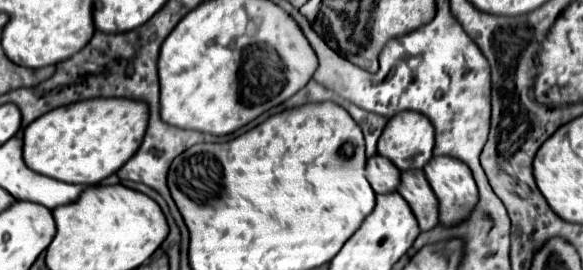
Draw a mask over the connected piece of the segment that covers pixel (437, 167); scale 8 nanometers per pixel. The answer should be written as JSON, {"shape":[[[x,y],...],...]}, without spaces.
{"shape":[[[433,157],[425,165],[425,175],[439,199],[439,223],[455,225],[467,219],[479,201],[471,169],[453,157]]]}

